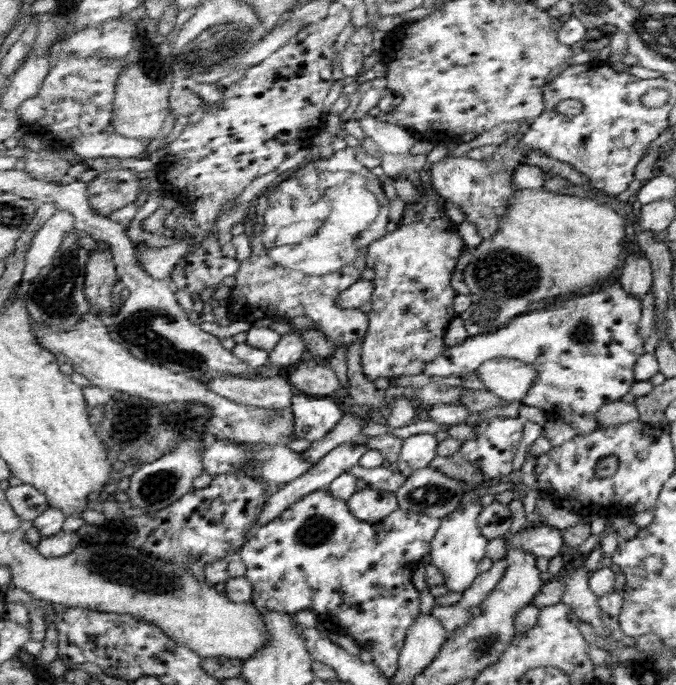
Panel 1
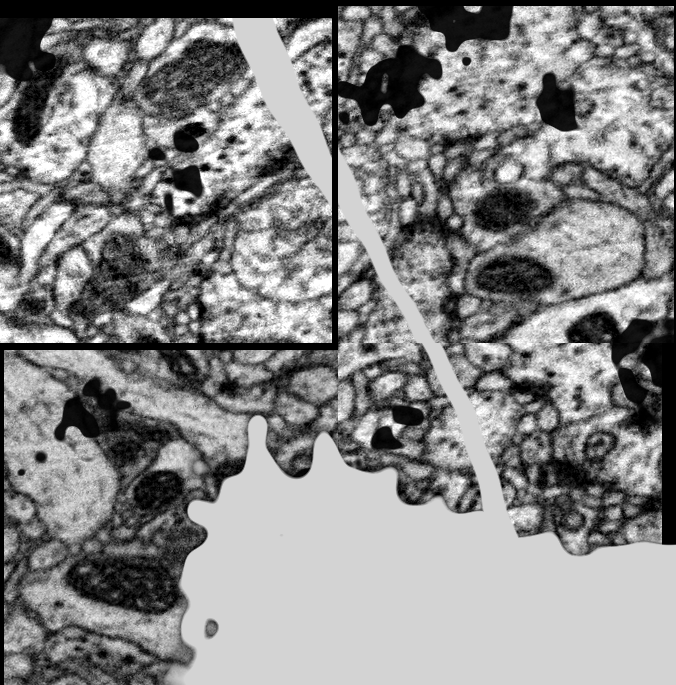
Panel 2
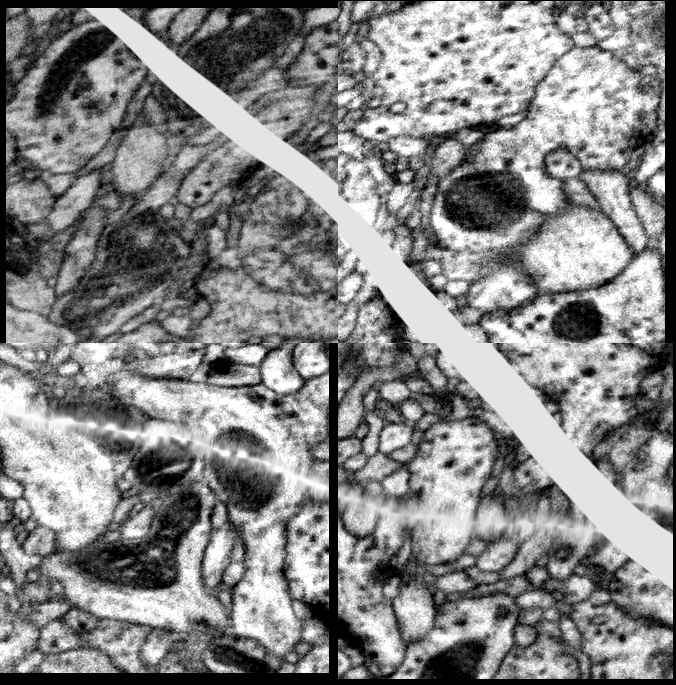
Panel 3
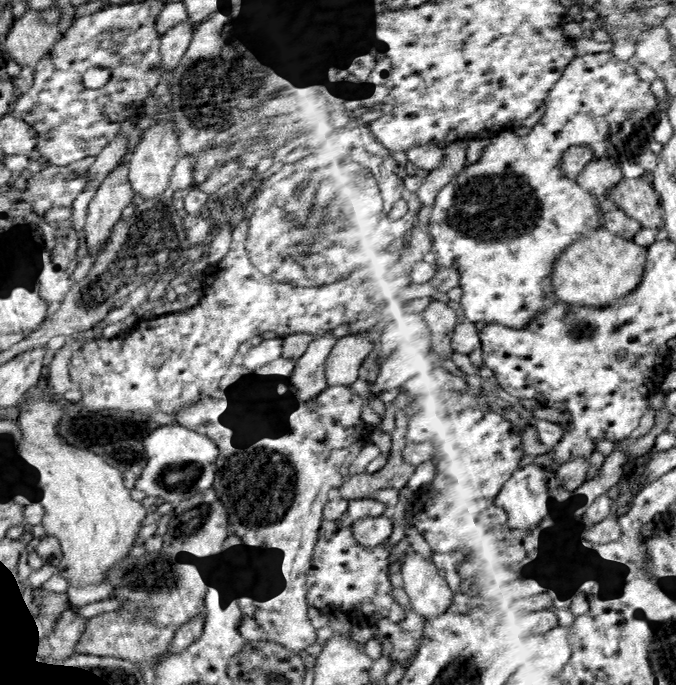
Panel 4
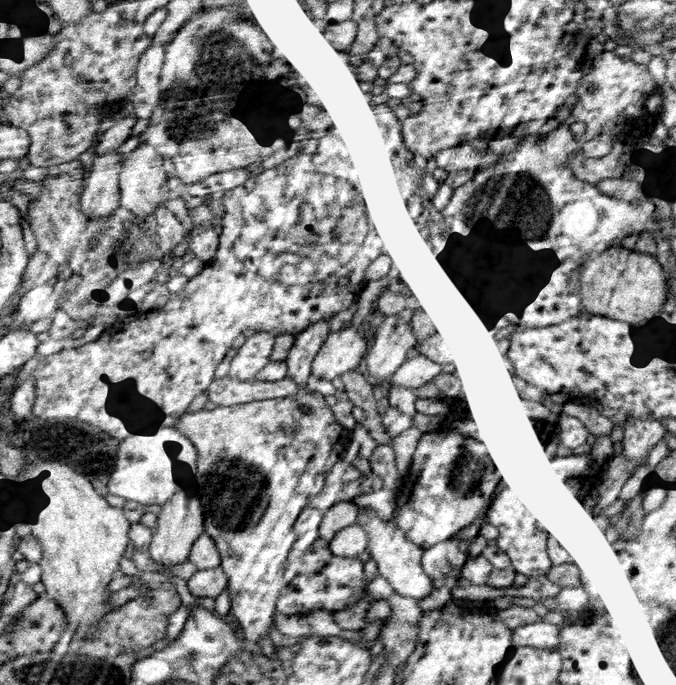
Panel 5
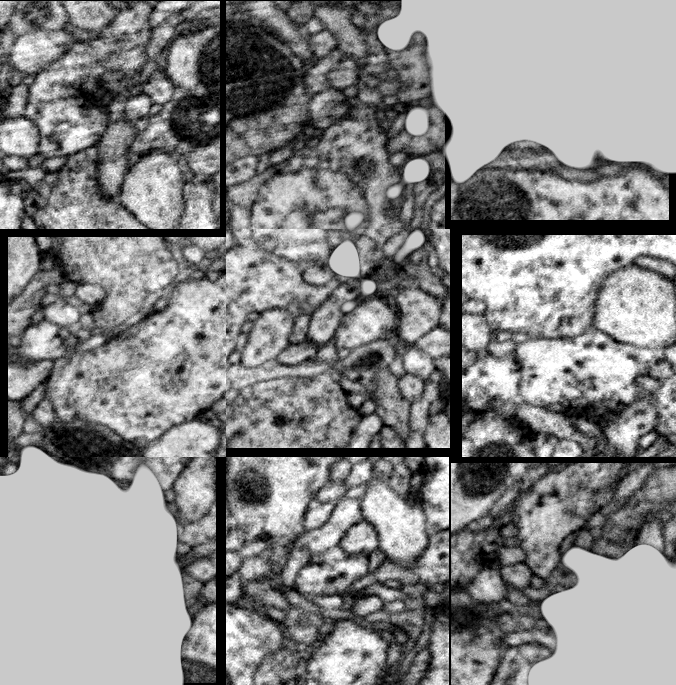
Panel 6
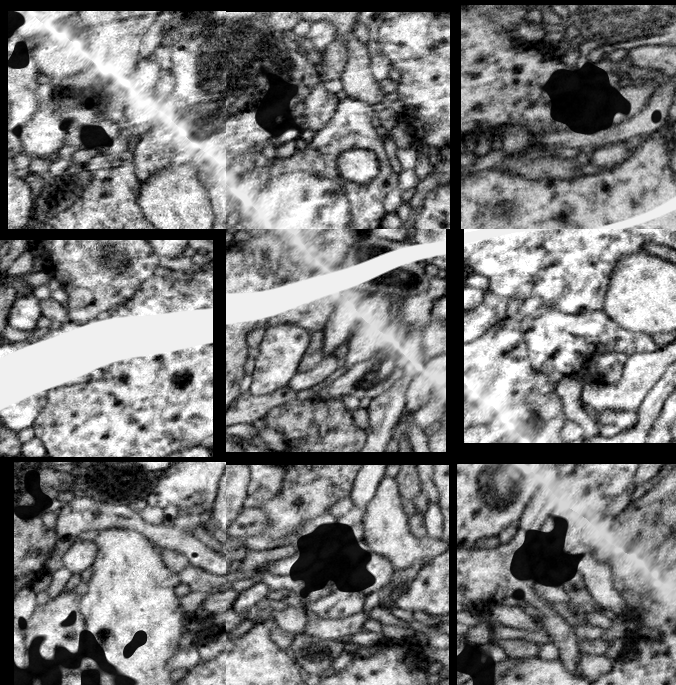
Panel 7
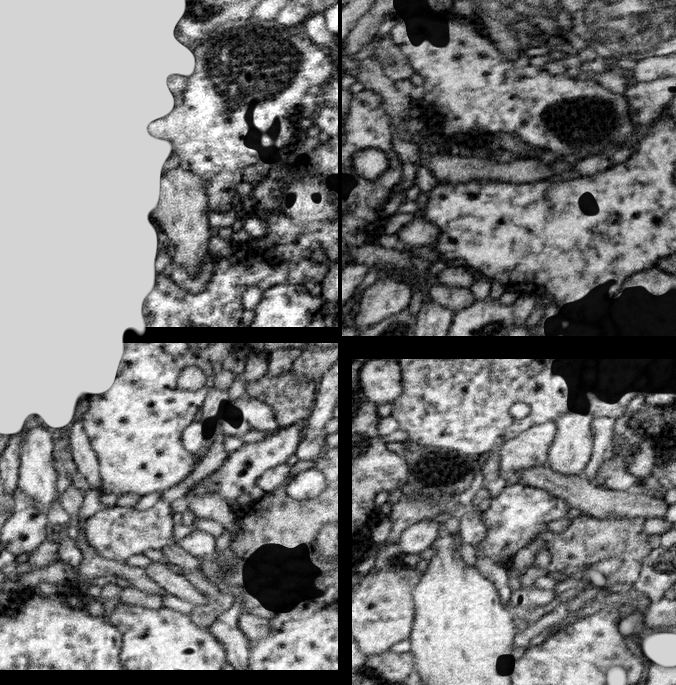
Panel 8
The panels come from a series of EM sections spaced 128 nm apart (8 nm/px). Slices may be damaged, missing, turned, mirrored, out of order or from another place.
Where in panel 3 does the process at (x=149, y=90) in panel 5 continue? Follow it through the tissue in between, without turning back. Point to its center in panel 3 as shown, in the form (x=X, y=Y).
(x=187, y=23)

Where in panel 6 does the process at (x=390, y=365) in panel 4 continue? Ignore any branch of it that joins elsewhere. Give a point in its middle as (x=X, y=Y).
(x=419, y=312)

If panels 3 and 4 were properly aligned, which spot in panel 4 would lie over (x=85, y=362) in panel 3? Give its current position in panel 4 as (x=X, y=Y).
(x=115, y=370)

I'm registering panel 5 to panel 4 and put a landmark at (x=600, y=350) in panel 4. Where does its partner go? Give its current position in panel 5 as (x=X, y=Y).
(x=615, y=348)

